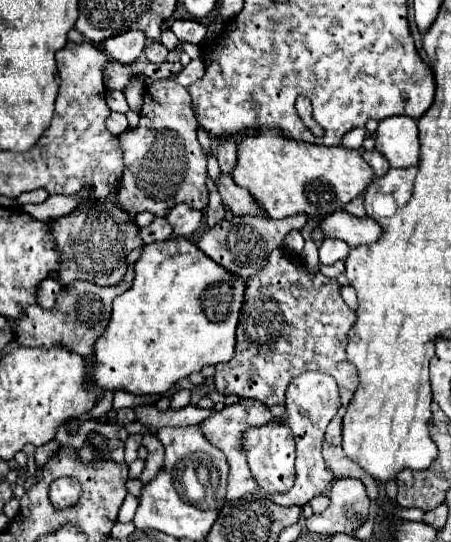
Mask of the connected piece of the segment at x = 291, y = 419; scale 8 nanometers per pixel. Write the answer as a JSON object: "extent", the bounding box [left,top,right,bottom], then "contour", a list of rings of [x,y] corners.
{"extent":[273,372,341,506],"contour":[[[305,372],[301,376],[293,378],[285,396],[287,396],[285,398],[287,410],[283,414],[283,422],[289,426],[289,430],[295,438],[295,444],[297,444],[297,460],[295,460],[297,478],[289,492],[273,494],[273,502],[281,504],[281,506],[303,506],[313,496],[323,494],[335,480],[333,472],[327,468],[327,464],[321,456],[321,440],[323,440],[327,424],[341,408],[341,402],[339,402],[337,382],[331,376],[321,374],[321,372]]]}

